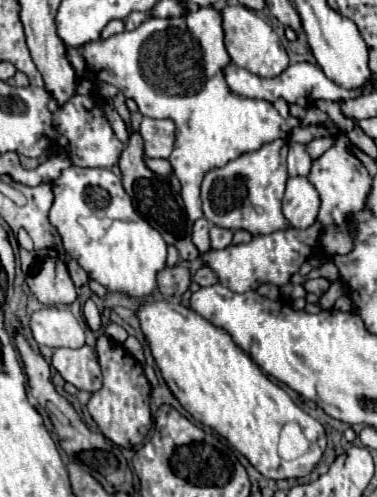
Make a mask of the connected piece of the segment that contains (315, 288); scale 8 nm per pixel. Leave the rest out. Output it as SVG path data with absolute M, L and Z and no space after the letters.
M314 278L314 280L306 280L306 284L304 284L304 288L308 290L308 292L314 292L314 294L324 294L328 288L330 288L330 280L326 280L326 278Z

